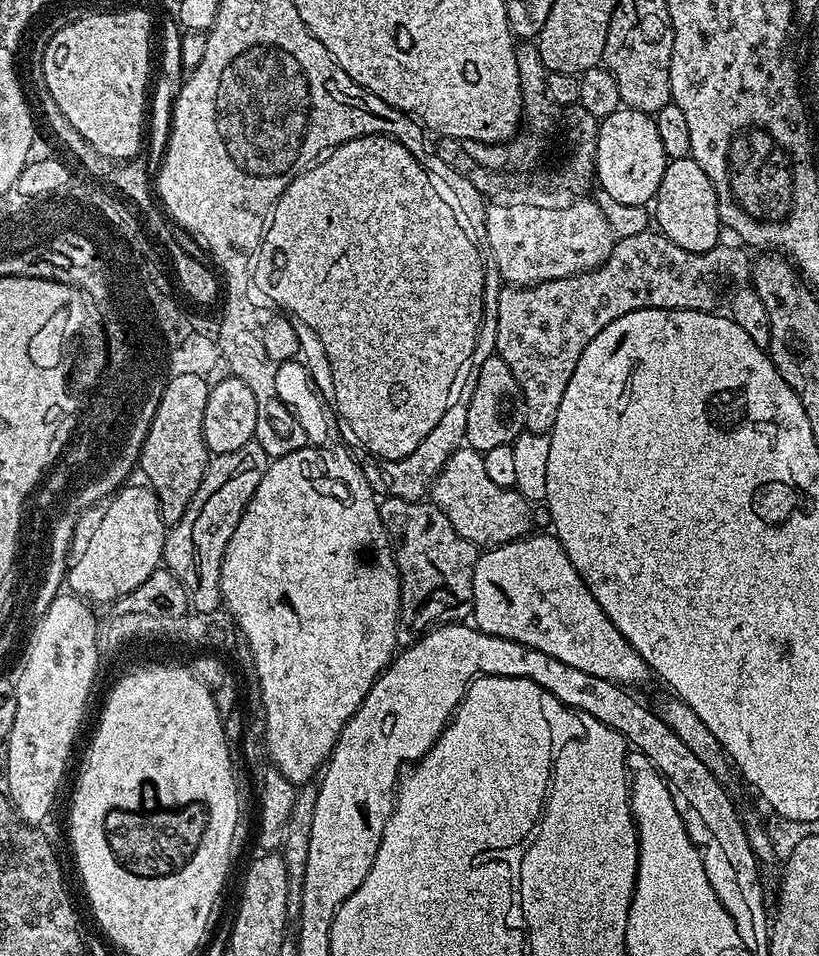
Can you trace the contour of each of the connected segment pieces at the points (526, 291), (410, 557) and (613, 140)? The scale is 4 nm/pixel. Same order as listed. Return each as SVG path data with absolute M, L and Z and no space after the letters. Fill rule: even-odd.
M658 230L652 232L632 232L615 241L612 252L604 264L591 268L588 272L579 272L566 278L554 278L541 284L527 286L504 286L500 288L498 298L498 342L495 355L510 366L510 372L518 382L526 402L526 428L529 432L551 433L554 418L558 418L558 406L562 406L562 394L566 394L566 385L582 350L610 326L622 314L647 308L685 308L699 312L711 312L720 300L720 291L728 283L740 286L750 276L750 256L743 247L727 248L724 242L711 248L709 252L691 252L674 246Z
M383 497L380 517L396 558L400 575L400 627L397 645L415 644L417 639L444 624L459 624L472 614L474 602L474 566L478 549L442 514L435 504L424 500Z
M621 106L614 114L600 121L598 130L598 158L596 159L596 182L599 191L604 191L616 204L625 204L628 208L636 208L653 199L662 182L662 174L668 165L666 150L662 150L662 142L658 134L655 119L647 112L639 112L633 108Z

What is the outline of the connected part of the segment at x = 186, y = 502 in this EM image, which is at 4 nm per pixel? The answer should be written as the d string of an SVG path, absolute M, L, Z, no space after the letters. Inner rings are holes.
M178 374L169 379L140 451L139 471L144 471L147 487L160 499L160 517L168 526L175 526L186 514L186 506L190 506L190 498L194 498L208 469L210 453L202 434L202 422L206 418L210 384L205 380L198 374Z

